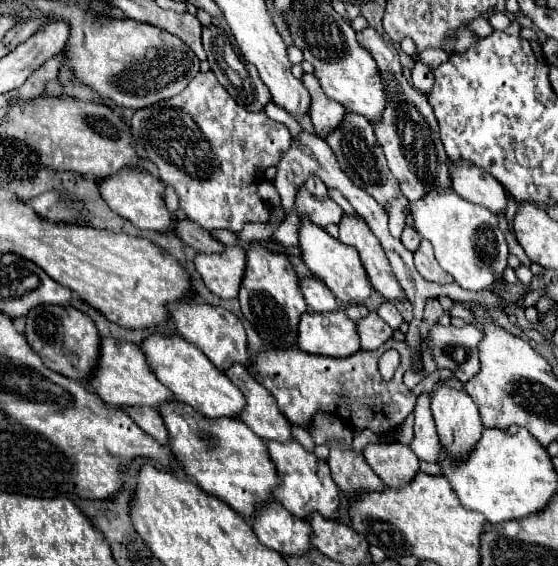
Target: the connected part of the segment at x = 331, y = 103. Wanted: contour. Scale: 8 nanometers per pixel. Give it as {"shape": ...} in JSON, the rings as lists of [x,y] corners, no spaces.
{"shape":[[[305,74],[303,84],[311,94],[309,116],[311,116],[311,122],[315,126],[315,132],[321,138],[327,138],[343,122],[343,116],[345,116],[347,110],[339,102],[327,98],[327,94],[323,92],[315,74]]]}

